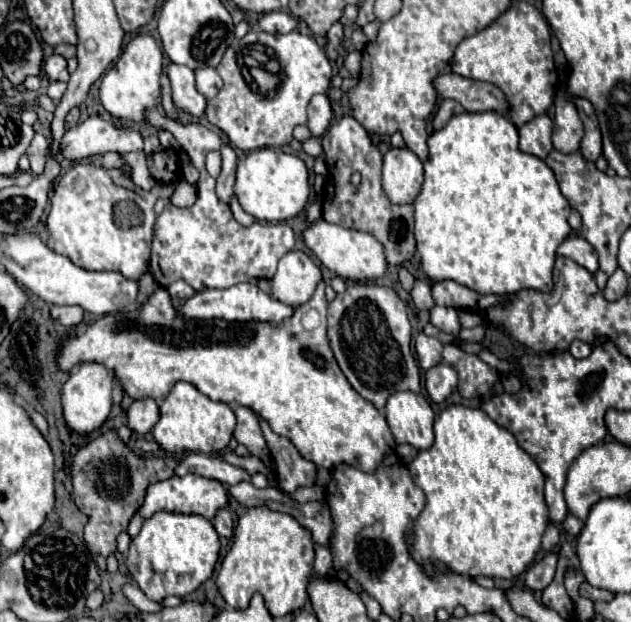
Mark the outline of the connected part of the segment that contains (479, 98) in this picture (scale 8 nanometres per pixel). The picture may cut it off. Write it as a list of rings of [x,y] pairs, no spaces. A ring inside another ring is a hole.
[[[456,73],[438,75],[434,79],[434,89],[436,89],[438,97],[454,99],[466,111],[492,111],[492,109],[496,109],[500,113],[506,113],[506,109],[508,109],[500,89],[496,89],[490,83],[460,77]]]

